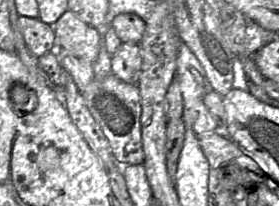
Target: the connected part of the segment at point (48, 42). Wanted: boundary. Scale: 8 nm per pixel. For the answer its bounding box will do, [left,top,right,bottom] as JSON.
[18,17,56,57]

